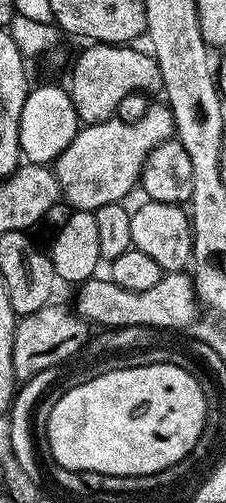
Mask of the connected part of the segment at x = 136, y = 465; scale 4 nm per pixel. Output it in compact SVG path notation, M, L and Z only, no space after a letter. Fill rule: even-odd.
M151 363L143 367L127 367L123 371L107 371L107 375L99 375L99 379L91 379L79 387L69 389L61 397L57 398L55 407L49 416L49 446L51 455L64 469L80 475L83 471L99 471L103 475L123 475L134 477L135 475L155 475L165 469L173 469L192 451L205 429L205 416L209 413L209 405L205 402L205 389L198 378L192 377L187 371L183 371L181 365L171 363Z

